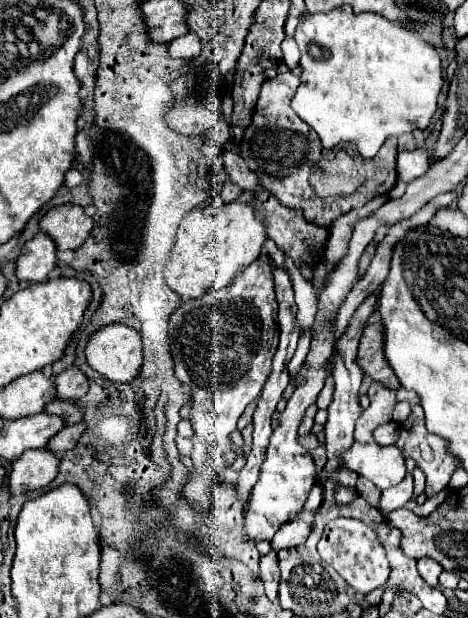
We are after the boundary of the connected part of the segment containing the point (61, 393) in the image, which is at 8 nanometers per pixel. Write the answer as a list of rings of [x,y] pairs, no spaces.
[[[70,367],[54,377],[54,387],[56,387],[56,399],[78,401],[88,391],[88,379],[76,367]]]

